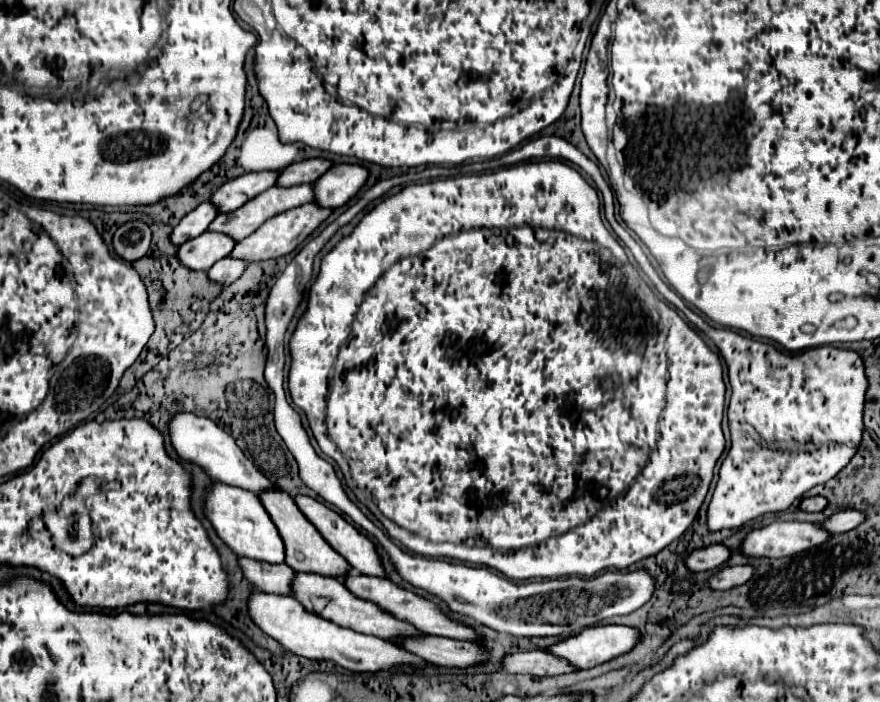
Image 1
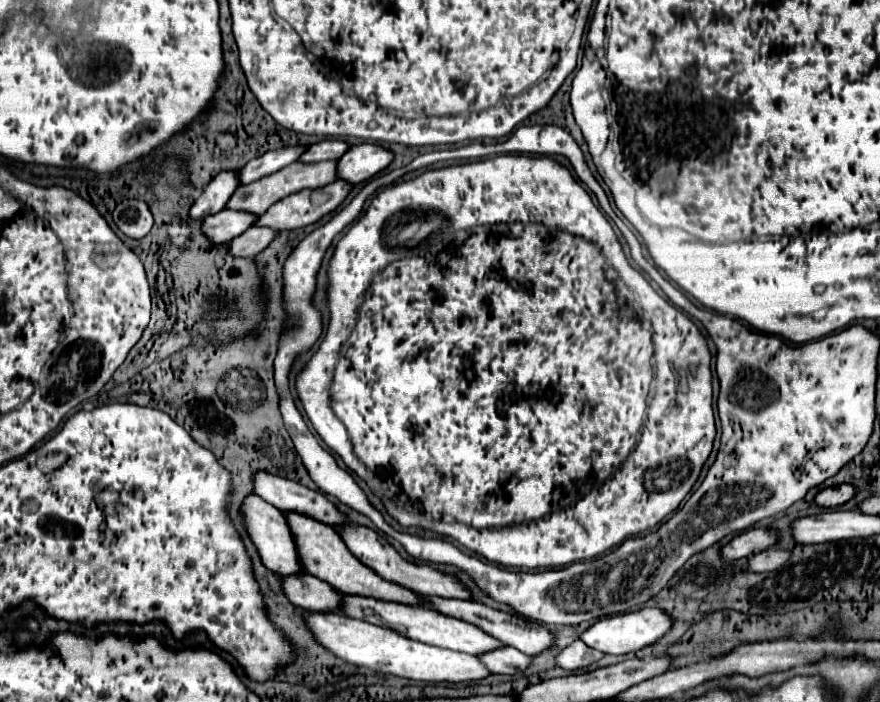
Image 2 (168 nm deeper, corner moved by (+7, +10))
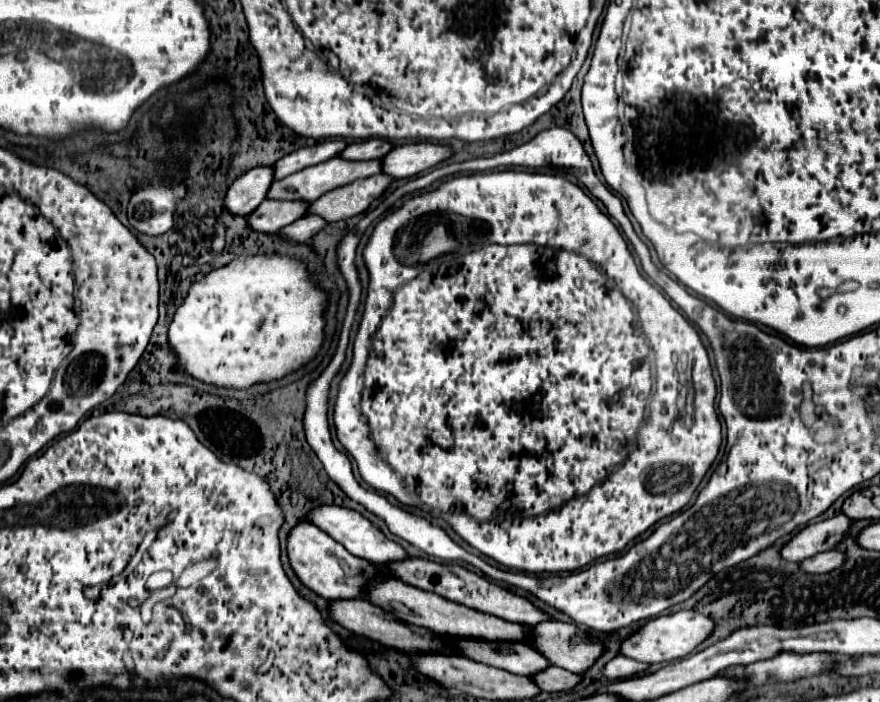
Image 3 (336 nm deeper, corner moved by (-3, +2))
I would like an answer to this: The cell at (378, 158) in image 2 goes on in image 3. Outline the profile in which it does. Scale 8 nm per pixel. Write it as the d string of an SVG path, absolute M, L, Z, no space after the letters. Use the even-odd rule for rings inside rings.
M405 144L395 146L381 158L381 172L391 176L393 180L411 178L439 162L443 162L451 154L445 146L435 144Z

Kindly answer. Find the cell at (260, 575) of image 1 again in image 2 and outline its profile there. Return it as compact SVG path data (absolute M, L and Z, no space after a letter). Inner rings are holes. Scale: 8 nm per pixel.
M297 574L297 576L283 576L283 590L287 598L307 610L307 612L333 612L341 614L341 598L343 594L331 588L327 582L311 576L311 574Z

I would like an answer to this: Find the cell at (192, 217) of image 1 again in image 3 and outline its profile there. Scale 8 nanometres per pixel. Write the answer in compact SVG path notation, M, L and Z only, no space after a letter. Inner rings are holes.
M259 166L245 172L229 186L225 196L225 210L233 216L247 216L265 200L271 182L271 168Z

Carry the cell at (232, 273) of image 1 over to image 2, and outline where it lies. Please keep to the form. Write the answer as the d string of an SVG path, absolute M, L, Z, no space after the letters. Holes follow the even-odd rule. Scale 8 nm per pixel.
M251 226L247 232L243 232L241 236L237 236L229 246L229 252L233 256L245 256L245 258L253 258L259 252L263 252L277 236L279 232L273 228L265 228L265 226Z

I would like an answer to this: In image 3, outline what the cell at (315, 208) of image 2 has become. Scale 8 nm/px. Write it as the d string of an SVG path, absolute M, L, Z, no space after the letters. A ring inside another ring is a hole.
M375 174L371 178L363 178L363 180L355 180L353 184L335 188L327 194L323 194L321 198L313 200L305 212L305 216L313 214L323 218L325 222L339 222L345 218L351 218L355 214L361 214L369 208L369 204L379 198L385 188L391 184L393 180L385 174Z

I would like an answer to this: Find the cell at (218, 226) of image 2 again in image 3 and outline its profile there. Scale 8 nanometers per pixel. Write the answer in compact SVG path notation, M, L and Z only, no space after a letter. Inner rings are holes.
M265 200L247 216L247 228L261 234L275 234L279 228L295 222L305 214L309 204Z

